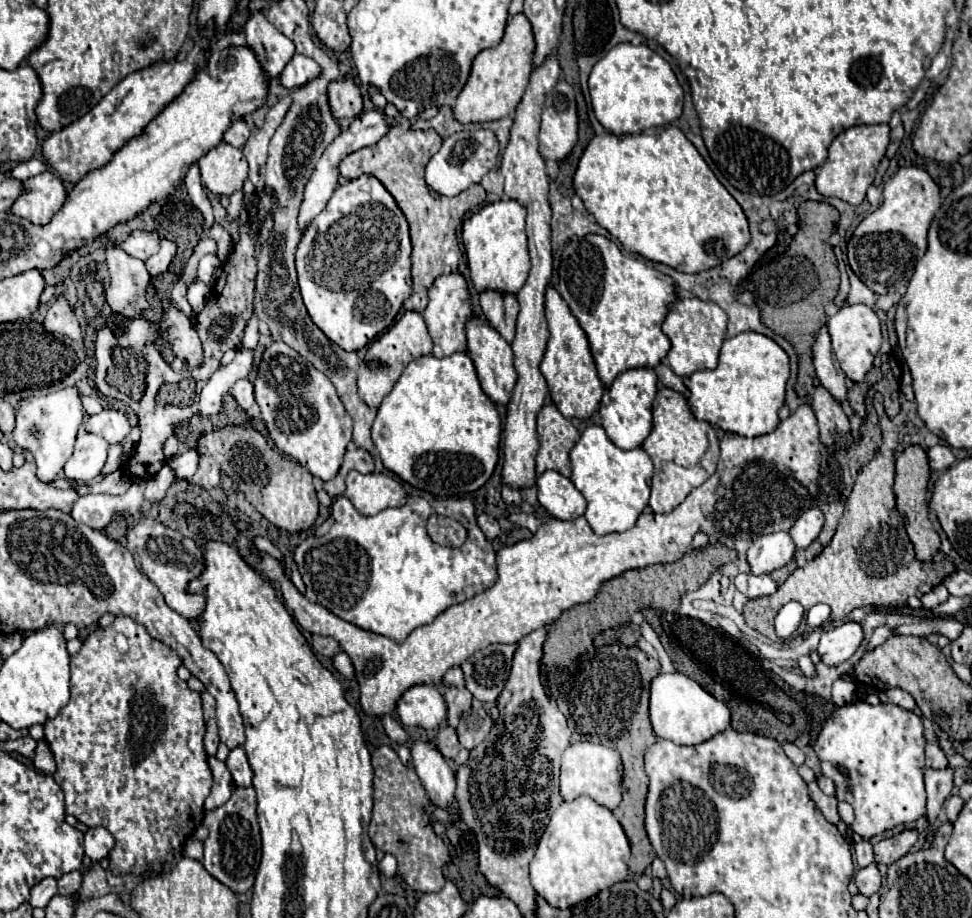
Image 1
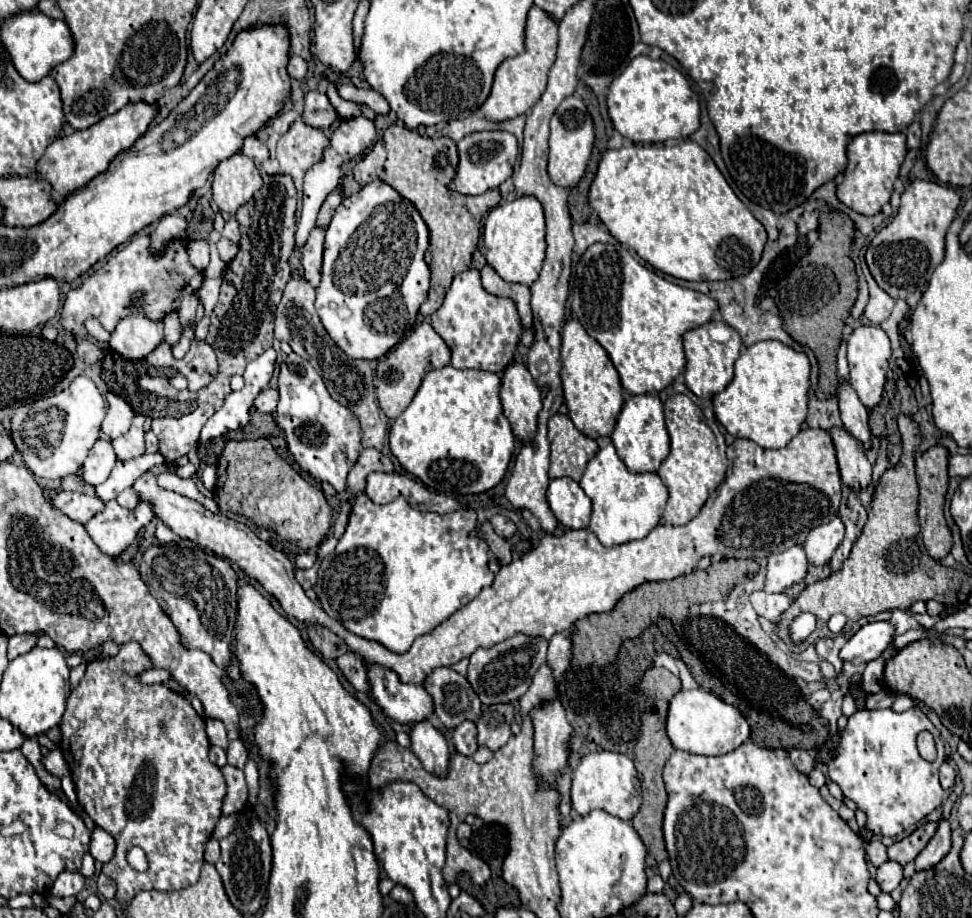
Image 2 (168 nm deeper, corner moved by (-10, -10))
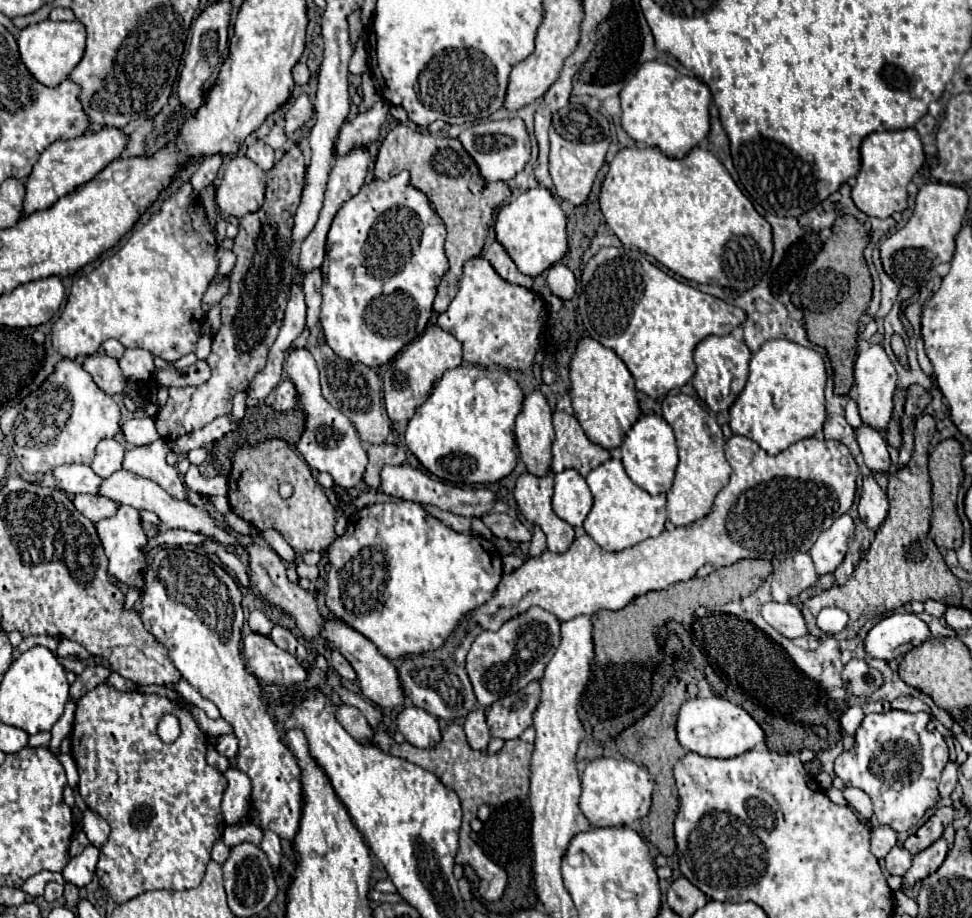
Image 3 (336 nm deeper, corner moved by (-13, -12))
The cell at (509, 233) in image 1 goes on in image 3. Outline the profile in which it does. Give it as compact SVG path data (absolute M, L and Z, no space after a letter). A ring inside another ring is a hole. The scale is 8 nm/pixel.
M544 187L530 189L522 193L518 199L506 203L496 215L494 231L496 231L496 241L504 245L504 251L512 257L520 273L530 277L538 277L542 271L546 271L556 261L560 261L568 251L566 215L556 205L550 191Z

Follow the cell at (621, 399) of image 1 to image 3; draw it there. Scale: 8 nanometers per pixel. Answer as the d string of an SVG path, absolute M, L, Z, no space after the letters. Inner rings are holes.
M652 411L642 413L640 419L632 425L632 429L626 433L624 443L620 445L622 453L622 463L628 473L628 477L648 491L650 495L666 493L672 485L674 479L674 469L678 465L678 449L676 449L676 439L672 427L664 421L662 415L656 415Z

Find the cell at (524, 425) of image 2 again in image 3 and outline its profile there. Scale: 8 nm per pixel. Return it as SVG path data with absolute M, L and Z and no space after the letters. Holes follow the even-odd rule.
M536 389L524 397L522 411L516 417L518 451L530 473L544 475L550 469L552 441L552 411L546 397Z

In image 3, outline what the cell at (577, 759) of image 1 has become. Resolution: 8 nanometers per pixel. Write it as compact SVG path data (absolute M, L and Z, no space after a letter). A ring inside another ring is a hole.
M598 757L590 761L582 773L580 809L594 827L630 825L636 819L642 819L650 809L650 797L652 797L652 781L648 777L648 771L628 759Z

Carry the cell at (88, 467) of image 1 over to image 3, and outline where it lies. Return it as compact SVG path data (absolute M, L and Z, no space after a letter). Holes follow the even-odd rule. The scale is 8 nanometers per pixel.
M102 439L96 447L96 457L90 467L94 469L96 475L104 479L122 469L122 457L124 457L124 447L116 439Z

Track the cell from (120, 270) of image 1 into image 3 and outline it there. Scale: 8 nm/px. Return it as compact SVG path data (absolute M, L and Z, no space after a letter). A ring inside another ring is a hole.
M126 349L118 363L128 379L150 379L154 371L154 357L148 349Z

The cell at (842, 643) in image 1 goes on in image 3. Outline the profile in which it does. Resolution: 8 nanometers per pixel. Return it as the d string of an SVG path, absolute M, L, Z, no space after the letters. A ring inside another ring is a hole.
M894 613L868 631L864 639L864 651L872 659L894 661L908 653L910 649L918 647L928 637L930 637L928 625L920 621L916 615Z

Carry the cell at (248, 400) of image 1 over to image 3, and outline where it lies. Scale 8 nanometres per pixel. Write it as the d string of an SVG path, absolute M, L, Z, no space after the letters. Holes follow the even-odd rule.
M282 381L276 387L276 401L274 401L276 411L290 411L296 409L296 389L290 381Z

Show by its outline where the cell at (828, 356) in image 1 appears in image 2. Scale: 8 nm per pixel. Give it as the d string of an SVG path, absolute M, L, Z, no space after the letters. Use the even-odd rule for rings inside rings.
M843 383L839 387L839 409L841 409L841 421L843 427L861 441L863 449L871 449L871 429L869 429L869 411L863 407L863 403L857 399L857 393L851 389L849 383Z

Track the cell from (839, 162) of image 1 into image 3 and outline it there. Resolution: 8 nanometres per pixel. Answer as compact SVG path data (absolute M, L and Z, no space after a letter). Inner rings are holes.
M914 129L870 133L860 145L860 157L860 171L852 187L852 201L856 207L862 213L878 219L886 219L892 213L902 213L908 197L906 185L924 163L924 151L918 133Z

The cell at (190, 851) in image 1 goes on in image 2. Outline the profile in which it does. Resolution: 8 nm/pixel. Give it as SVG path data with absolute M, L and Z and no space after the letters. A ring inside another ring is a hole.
M211 837L209 843L207 843L207 847L205 847L205 861L207 861L207 863L217 863L219 855L221 855L221 851L219 851L219 841Z

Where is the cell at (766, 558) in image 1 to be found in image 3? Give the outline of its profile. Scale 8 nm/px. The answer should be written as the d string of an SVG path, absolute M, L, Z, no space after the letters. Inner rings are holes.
M796 553L780 563L772 573L772 597L778 603L786 603L790 597L800 595L806 587L814 585L818 573L808 553Z

